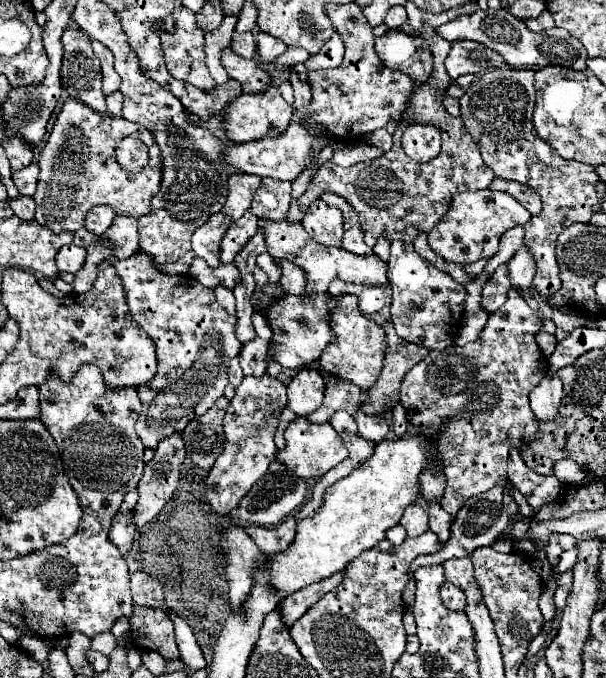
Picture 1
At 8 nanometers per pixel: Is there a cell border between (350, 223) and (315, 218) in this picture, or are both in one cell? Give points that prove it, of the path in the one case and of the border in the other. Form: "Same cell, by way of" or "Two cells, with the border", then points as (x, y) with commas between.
Two cells, with the border (320, 199), (323, 200), (323, 202), (326, 202), (328, 205), (336, 206), (343, 215), (344, 236), (342, 247)

